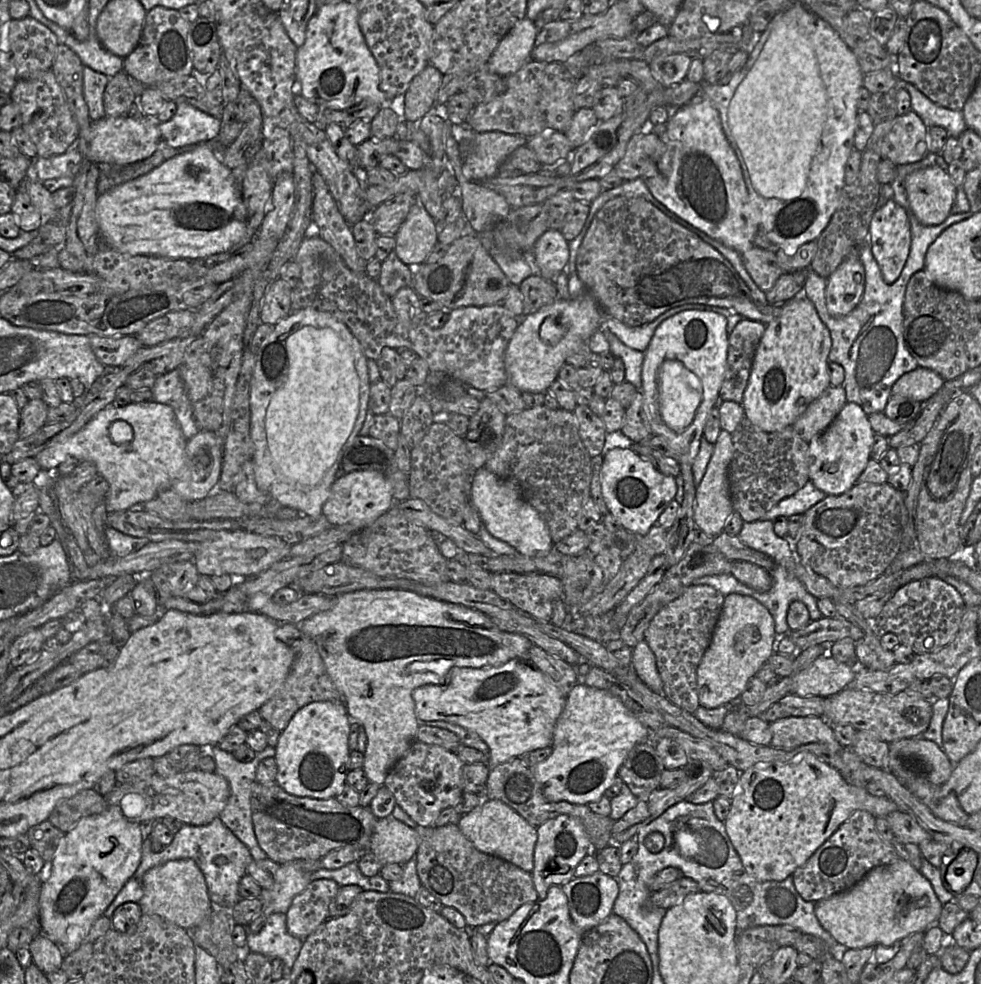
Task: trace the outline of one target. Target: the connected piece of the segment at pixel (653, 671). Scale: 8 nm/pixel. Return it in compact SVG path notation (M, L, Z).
M645 640L632 648L631 662L639 678L653 692L663 694L663 683L656 666L656 658Z

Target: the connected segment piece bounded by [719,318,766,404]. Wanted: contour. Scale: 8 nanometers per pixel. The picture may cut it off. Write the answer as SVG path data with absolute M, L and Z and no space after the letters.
M743 318L728 335L727 365L719 396L742 404L753 360L766 330L762 322Z

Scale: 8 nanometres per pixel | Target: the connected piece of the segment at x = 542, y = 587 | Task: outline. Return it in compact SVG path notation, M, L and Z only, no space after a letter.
M541 572L493 573L490 589L517 609L544 621L552 618L553 601L564 600L562 582Z

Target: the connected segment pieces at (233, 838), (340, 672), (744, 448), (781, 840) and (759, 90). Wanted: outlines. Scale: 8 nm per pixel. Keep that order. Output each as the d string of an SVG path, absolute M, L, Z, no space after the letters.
M219 816L207 825L184 824L174 835L173 841L158 853L151 850L151 843L150 838L143 841L141 862L134 876L138 880L141 881L143 875L153 867L170 860L190 858L197 863L204 874L214 905L234 908L241 899L239 884L242 877L247 874L248 865L254 859L249 848L222 822Z
M362 589L341 594L335 598L334 605L331 609L312 615L303 620L298 626L304 635L311 638L316 643L328 675L342 694L343 703L346 706L348 715L351 719L363 725L367 735L367 747L364 752L363 770L368 780L379 786L384 785L388 773L416 741L420 721L415 714L415 703L412 696L414 689L428 684L440 686L447 685L450 678L450 672L455 667L492 667L504 664L510 660L509 649L503 643L503 632L489 616L479 610L461 604L419 595L405 589Z
M744 416L731 435L733 457L728 473L731 502L734 511L744 522L758 521L781 500L795 494L810 480L807 463L809 443L792 426L766 432Z
M802 752L786 762L756 764L740 772L730 811L724 825L727 835L739 855L746 872L758 881L783 881L805 864L814 852L857 811L867 811L874 817L898 810L886 795L871 795L865 787L849 784L841 773L809 752Z
M791 8L776 15L777 24L766 41L760 56L754 66L747 74L745 79L740 83L729 105L729 126L732 135L742 153L750 174L752 185L762 197L777 198L780 200L794 200L800 197L806 187L808 175L810 172L811 162L817 149L823 126L827 115L827 93L820 76L818 61L812 47L812 44L804 32L804 28L800 26L795 18L795 14L791 13Z

